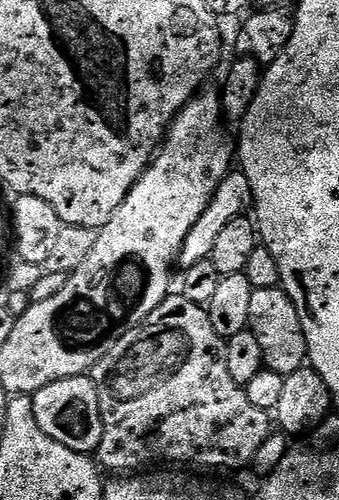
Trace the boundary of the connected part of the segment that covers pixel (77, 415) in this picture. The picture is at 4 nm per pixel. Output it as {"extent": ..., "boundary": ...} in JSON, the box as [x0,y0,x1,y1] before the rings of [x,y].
{"extent":[32,375,104,454],"boundary":[[[91,375],[71,376],[58,382],[50,382],[50,386],[42,386],[32,396],[34,418],[38,418],[38,426],[54,442],[62,442],[62,446],[70,446],[70,450],[85,454],[95,453],[102,442],[104,427],[102,414],[98,406],[98,394]]]}

